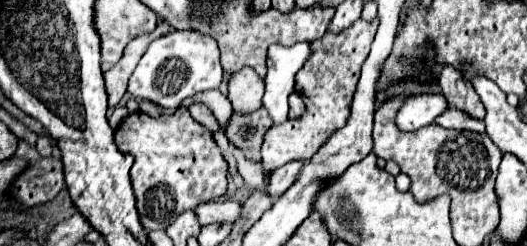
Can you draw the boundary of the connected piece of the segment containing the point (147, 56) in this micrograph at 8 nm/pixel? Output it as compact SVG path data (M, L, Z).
M174 29L150 43L150 47L142 55L140 63L136 65L130 77L128 93L132 93L138 99L148 99L172 111L182 103L182 99L198 91L218 89L222 83L222 77L224 77L224 71L220 65L220 53L218 53L216 41L202 33Z

